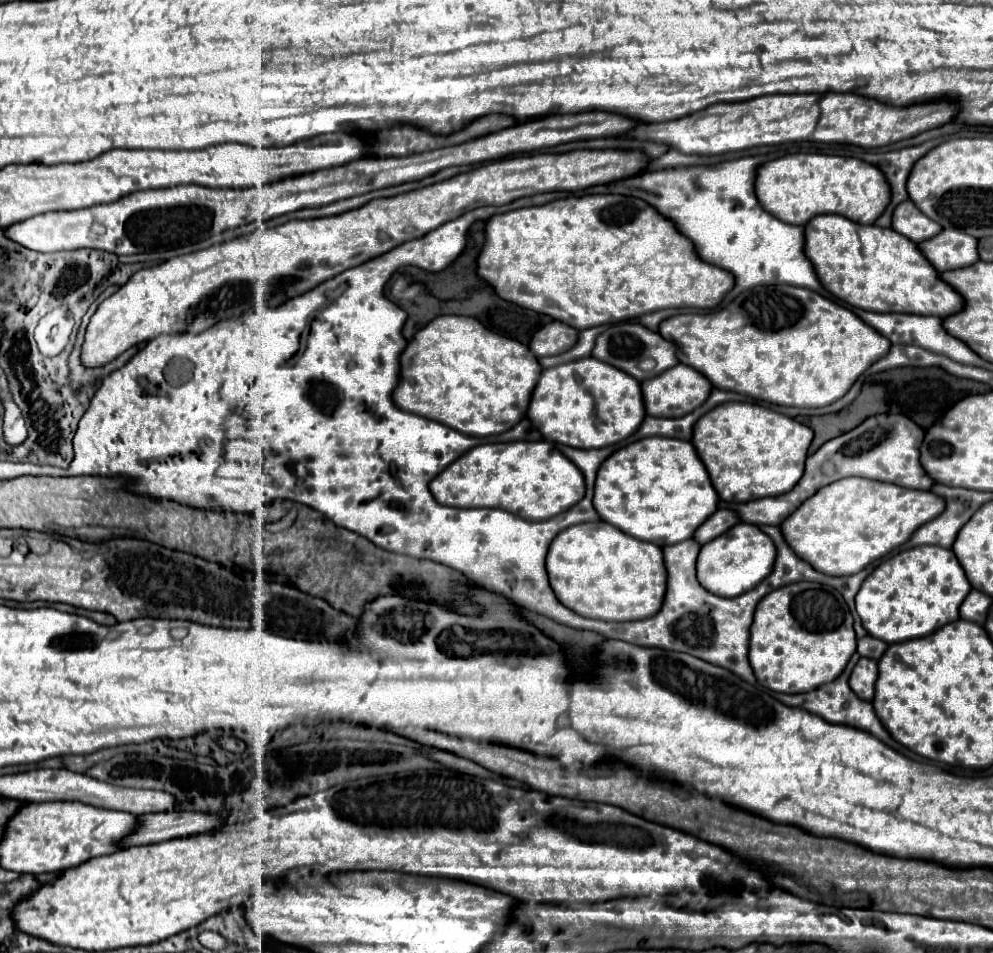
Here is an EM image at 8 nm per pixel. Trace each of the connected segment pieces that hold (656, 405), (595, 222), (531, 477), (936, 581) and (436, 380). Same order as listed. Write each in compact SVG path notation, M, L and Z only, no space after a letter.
M677 364L669 370L665 370L661 376L655 376L653 380L641 382L641 390L643 390L643 400L645 400L645 408L647 408L649 416L681 418L681 416L693 412L695 408L699 408L709 398L713 386L695 368L689 368L685 364Z
M591 194L591 196L581 196L581 198L561 198L561 200L553 200L549 204L543 206L531 206L531 208L521 208L521 210L513 210L507 214L497 214L493 218L487 220L487 228L485 228L485 246L477 258L477 274L487 280L495 292L509 302L515 302L523 308L553 316L555 320L561 320L573 328L593 328L593 326L601 326L601 324L613 324L613 322L623 322L623 320L631 320L631 318L639 318L643 314L661 310L661 308L679 308L679 306L693 306L693 308L717 308L721 304L721 300L727 296L727 292L731 292L731 288L735 286L735 278L733 274L729 274L727 270L713 266L709 262L703 262L695 250L695 244L683 236L679 232L679 228L675 226L673 220L665 218L663 214L659 214L649 202L641 200L641 198L633 198L633 196L621 196L621 194Z
M547 440L539 442L507 442L507 444L481 444L465 452L459 460L455 460L449 468L445 468L431 484L431 492L435 500L445 506L457 508L501 508L511 514L517 514L525 520L549 520L569 508L573 508L585 496L585 478L581 470L559 450L549 450Z
M917 546L903 550L883 562L867 576L857 594L857 614L863 628L887 644L927 636L937 628L959 618L959 606L971 592L971 584L947 548Z
M437 316L407 344L401 354L401 382L393 392L393 402L407 412L447 424L469 436L495 436L517 426L527 414L531 394L543 368L533 352L517 340L487 330L469 316Z

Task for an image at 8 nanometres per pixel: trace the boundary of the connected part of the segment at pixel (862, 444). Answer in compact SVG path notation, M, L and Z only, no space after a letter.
M877 414L867 418L863 424L845 432L829 442L825 442L815 454L811 454L805 462L805 474L795 484L795 488L787 494L751 500L749 504L719 504L719 508L737 508L741 512L741 520L747 524L781 524L787 516L791 516L807 498L811 498L819 488L847 478L847 476L861 476L879 482L891 482L903 488L917 488L929 490L933 486L931 476L921 466L919 446L925 438L925 430L919 424L913 424L903 414Z

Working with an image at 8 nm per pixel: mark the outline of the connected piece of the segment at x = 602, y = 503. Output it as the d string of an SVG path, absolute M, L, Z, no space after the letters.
M651 436L619 448L601 464L597 472L593 504L601 520L613 524L615 528L623 530L629 536L653 542L663 548L693 538L695 530L717 510L719 496L691 442L679 438Z

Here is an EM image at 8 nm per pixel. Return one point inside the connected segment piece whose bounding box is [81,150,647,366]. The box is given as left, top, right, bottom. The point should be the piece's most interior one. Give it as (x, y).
(187, 294)

